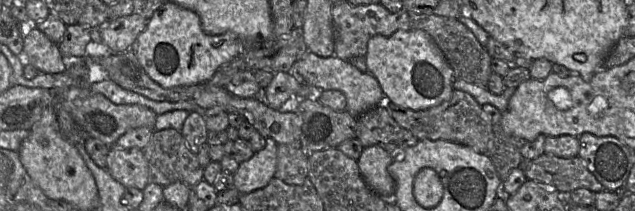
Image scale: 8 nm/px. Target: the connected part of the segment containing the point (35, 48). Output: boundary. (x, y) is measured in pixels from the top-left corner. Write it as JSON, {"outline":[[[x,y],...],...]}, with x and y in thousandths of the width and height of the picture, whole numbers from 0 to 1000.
{"outline":[[[49,114],[46,156],[38,180],[36,242],[28,261],[35,303],[50,308],[65,341],[88,351],[104,332],[91,209],[83,199],[57,118]]]}

